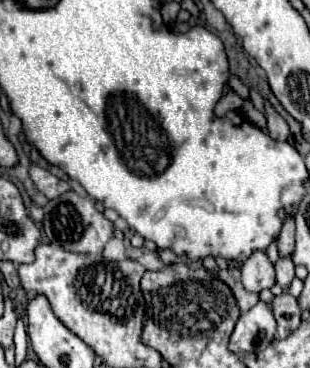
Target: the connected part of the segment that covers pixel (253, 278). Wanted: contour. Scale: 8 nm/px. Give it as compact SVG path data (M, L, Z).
M254 250L248 260L242 262L242 284L250 292L260 292L262 288L272 288L274 266L264 250Z

